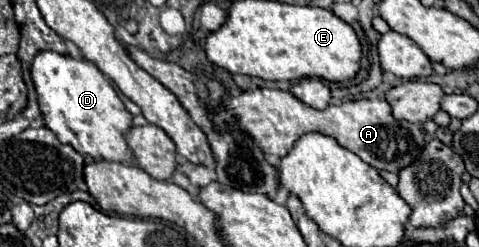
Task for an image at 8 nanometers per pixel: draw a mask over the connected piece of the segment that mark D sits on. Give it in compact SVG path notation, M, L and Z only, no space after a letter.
M40 51L36 53L30 65L30 77L36 87L40 113L44 117L44 127L54 131L62 143L72 145L80 155L88 159L104 159L104 161L120 161L132 163L132 151L126 145L124 133L132 127L132 115L126 111L118 93L110 85L110 81L100 73L100 69L88 59L74 59L70 55L62 55L56 51Z

